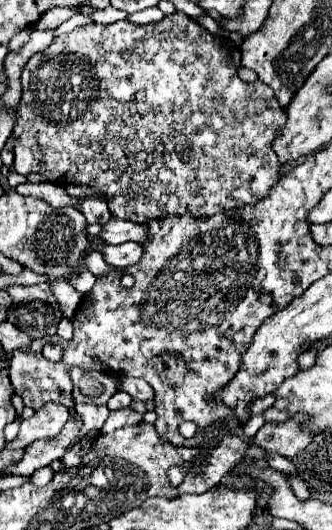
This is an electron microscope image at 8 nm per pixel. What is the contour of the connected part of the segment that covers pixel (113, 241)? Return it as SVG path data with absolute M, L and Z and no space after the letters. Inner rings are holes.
M111 217L99 237L109 243L109 245L121 245L125 241L145 241L147 239L147 227L145 225L137 225L137 223L131 223L131 221L125 221L125 219L117 219L117 217Z

